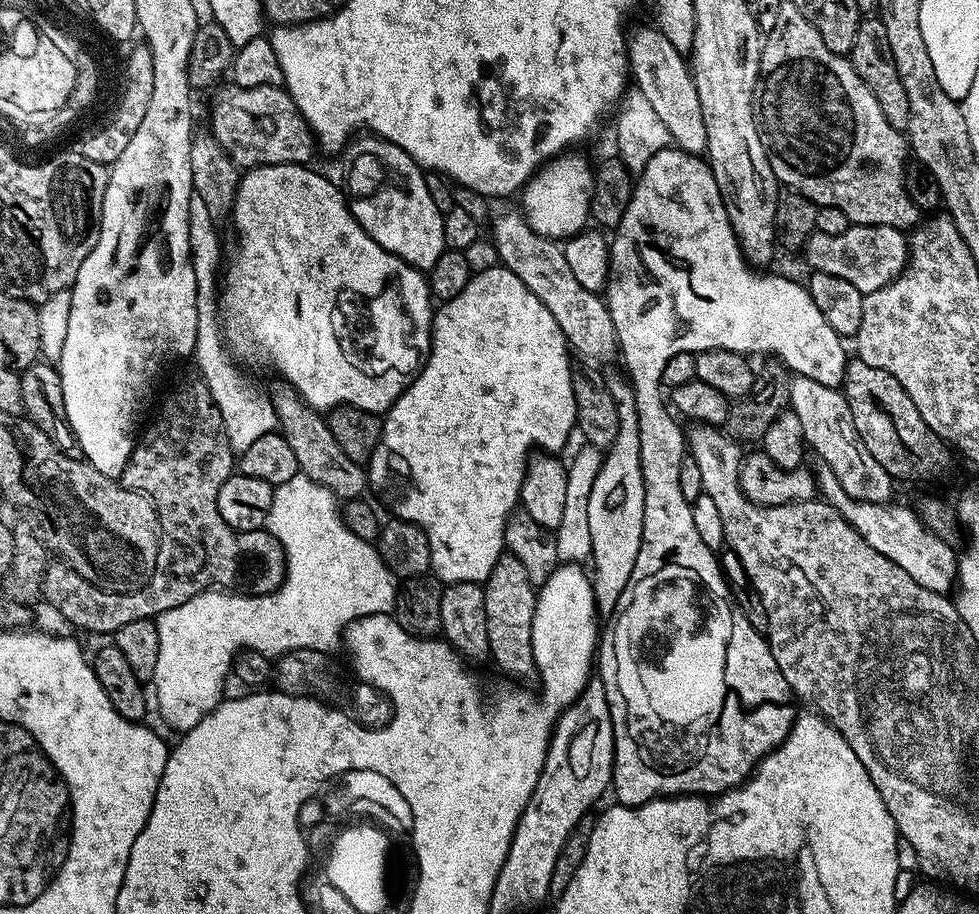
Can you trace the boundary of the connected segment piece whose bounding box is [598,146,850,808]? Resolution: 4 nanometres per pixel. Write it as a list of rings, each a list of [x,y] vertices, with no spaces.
[[[669,146],[658,150],[658,154],[654,154],[654,158],[646,162],[646,170],[642,170],[635,177],[626,214],[622,214],[622,222],[611,233],[610,251],[606,303],[610,318],[614,322],[619,355],[624,355],[623,371],[636,392],[642,478],[645,480],[645,521],[642,522],[642,546],[634,562],[634,574],[630,574],[630,582],[626,582],[622,598],[618,598],[618,606],[611,621],[612,636],[601,635],[598,640],[598,679],[606,686],[606,702],[610,706],[614,730],[614,766],[610,788],[613,793],[616,791],[615,799],[619,803],[636,808],[639,804],[670,796],[711,798],[719,796],[721,792],[729,792],[732,788],[739,788],[755,773],[756,765],[784,743],[798,715],[798,704],[793,690],[786,678],[782,678],[782,670],[778,670],[778,662],[774,662],[774,654],[767,639],[758,630],[754,630],[754,626],[750,626],[750,622],[742,614],[732,596],[732,589],[724,579],[717,553],[710,546],[706,546],[706,542],[702,542],[702,537],[694,527],[692,505],[682,496],[681,481],[678,479],[686,455],[686,432],[683,427],[680,429],[681,421],[673,415],[666,403],[666,396],[662,391],[662,370],[666,367],[666,362],[674,358],[674,354],[683,352],[773,352],[777,356],[773,357],[789,373],[814,378],[814,382],[822,382],[822,386],[840,388],[844,382],[844,367],[848,365],[850,356],[849,353],[844,353],[845,341],[837,332],[830,330],[830,322],[822,318],[818,306],[814,306],[814,298],[810,298],[807,287],[801,281],[799,284],[788,276],[759,276],[756,273],[759,271],[745,260],[730,226],[730,218],[726,218],[726,206],[722,202],[718,182],[714,182],[712,167],[708,165],[707,159],[701,158],[695,152],[683,152],[681,148]]]

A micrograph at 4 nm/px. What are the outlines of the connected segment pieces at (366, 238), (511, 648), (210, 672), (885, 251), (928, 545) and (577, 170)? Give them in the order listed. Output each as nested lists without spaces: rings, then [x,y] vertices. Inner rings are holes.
[[[271,164],[247,169],[241,175],[230,217],[230,224],[236,227],[236,232],[240,235],[240,245],[237,246],[232,261],[229,264],[227,261],[226,271],[222,276],[222,291],[218,296],[221,313],[228,314],[228,311],[232,311],[232,316],[223,317],[222,331],[229,349],[237,357],[256,356],[261,352],[266,359],[272,360],[273,366],[284,375],[281,377],[311,408],[331,410],[347,406],[384,414],[412,385],[413,379],[428,361],[428,354],[432,350],[434,297],[428,287],[427,275],[421,269],[410,266],[402,258],[382,250],[382,246],[378,246],[378,242],[374,242],[374,238],[370,238],[370,234],[366,234],[366,230],[358,226],[348,209],[345,193],[339,187],[336,189],[326,177],[319,176],[318,173],[311,172],[312,170],[303,164]]]
[[[502,554],[494,562],[488,579],[483,585],[486,598],[486,634],[490,660],[502,671],[516,680],[533,679],[536,676],[536,659],[532,653],[532,623],[536,609],[537,585],[533,584],[530,574],[518,558]]]
[[[297,474],[294,478],[290,478],[290,482],[275,485],[266,530],[284,547],[286,571],[284,580],[275,592],[267,592],[265,596],[249,596],[231,590],[205,590],[199,592],[196,596],[191,596],[186,602],[182,602],[182,606],[174,606],[174,610],[166,610],[161,616],[155,617],[156,629],[158,630],[158,666],[154,666],[154,678],[150,682],[151,687],[156,687],[154,708],[155,711],[156,708],[160,711],[160,716],[164,719],[165,726],[173,728],[176,734],[194,730],[194,726],[198,726],[198,722],[202,722],[202,718],[206,718],[206,714],[213,712],[220,705],[221,700],[225,699],[224,683],[227,682],[228,676],[230,680],[232,663],[242,650],[257,652],[269,658],[279,658],[288,652],[297,652],[298,650],[318,650],[328,654],[331,653],[331,648],[339,649],[341,647],[344,629],[349,624],[353,624],[359,616],[388,614],[395,609],[396,590],[398,587],[397,577],[386,566],[384,559],[380,556],[379,549],[371,541],[358,538],[358,534],[354,534],[354,530],[350,530],[346,526],[341,505],[338,503],[338,497],[330,490],[326,490],[326,486],[314,482],[310,477],[303,474]]]
[[[852,224],[842,234],[813,232],[803,246],[802,256],[808,259],[809,269],[838,274],[838,278],[846,278],[846,282],[867,294],[889,284],[904,269],[908,262],[908,240],[899,228]]]
[[[817,461],[815,467],[814,475],[819,495],[828,504],[834,506],[858,530],[858,534],[861,534],[862,538],[873,546],[874,550],[885,555],[896,566],[901,566],[902,570],[905,570],[918,586],[923,586],[926,590],[933,590],[940,595],[947,595],[953,591],[959,568],[958,554],[954,552],[945,537],[932,532],[921,522],[915,509],[909,505],[908,507],[898,506],[896,502],[882,504],[854,499],[843,489],[830,466]]]
[[[576,150],[565,151],[552,157],[548,163],[540,165],[539,170],[528,179],[522,189],[522,211],[528,225],[538,234],[557,242],[585,231],[590,220],[588,211],[592,197],[593,175],[593,165],[588,165],[587,158],[579,156]]]

